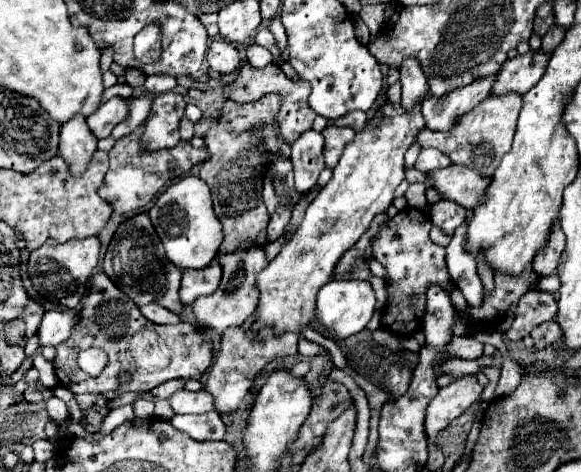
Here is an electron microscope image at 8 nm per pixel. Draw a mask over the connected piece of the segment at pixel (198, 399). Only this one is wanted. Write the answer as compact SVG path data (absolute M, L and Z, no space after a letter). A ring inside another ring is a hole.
M176 391L174 395L168 397L168 403L172 407L172 411L176 415L184 415L184 413L208 413L210 409L214 409L214 403L210 401L208 393L202 391Z

